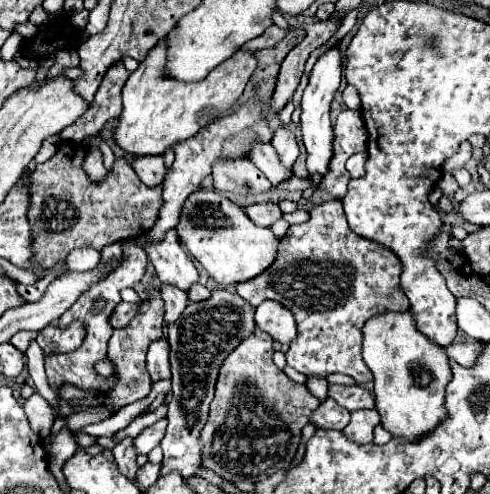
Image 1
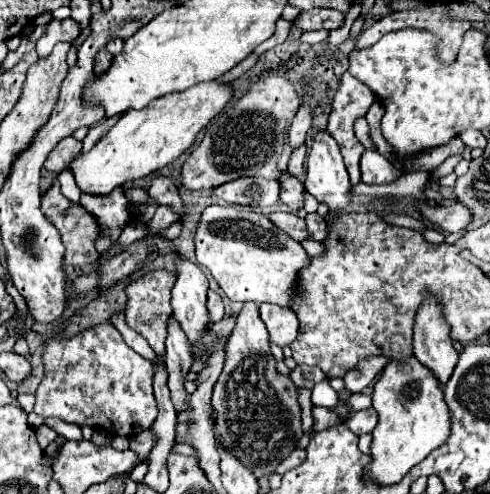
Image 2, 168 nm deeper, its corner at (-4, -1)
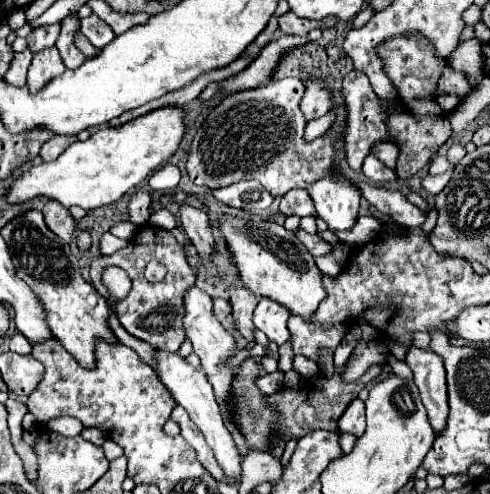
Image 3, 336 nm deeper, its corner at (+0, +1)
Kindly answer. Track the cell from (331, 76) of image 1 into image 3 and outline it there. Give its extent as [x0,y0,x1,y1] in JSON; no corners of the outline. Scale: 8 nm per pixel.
[308,177,360,231]

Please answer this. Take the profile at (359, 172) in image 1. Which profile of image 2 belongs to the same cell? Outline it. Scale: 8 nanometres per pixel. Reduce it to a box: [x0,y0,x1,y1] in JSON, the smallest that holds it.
[360,149,402,183]

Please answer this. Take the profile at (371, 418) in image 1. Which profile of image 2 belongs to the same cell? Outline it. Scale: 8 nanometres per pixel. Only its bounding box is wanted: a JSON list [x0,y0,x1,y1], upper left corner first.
[346,407,378,435]

